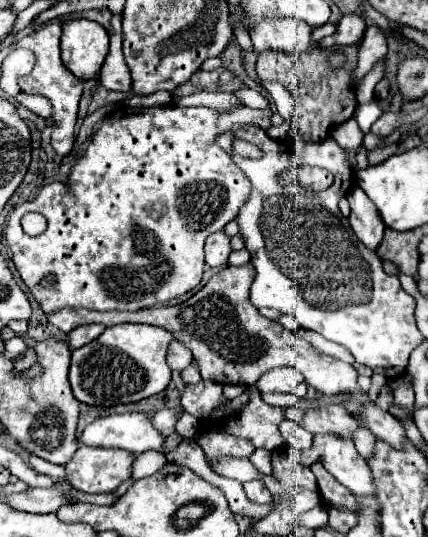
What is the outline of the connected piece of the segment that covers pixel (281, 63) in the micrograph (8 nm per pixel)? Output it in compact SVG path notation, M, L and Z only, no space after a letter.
M316 45L304 57L294 57L294 55L286 55L286 53L278 53L278 51L264 51L258 55L256 73L262 81L276 81L288 89L288 93L296 101L296 111L294 111L296 125L294 127L298 129L302 139L310 139L312 123L314 123L314 141L320 141L320 139L328 137L328 131L332 127L354 117L356 95L352 89L352 71L356 67L356 53L358 53L356 45L346 47L344 49L344 57L346 57L344 67L332 69L330 65L324 67L324 63L320 63L320 61L326 61L326 51Z

